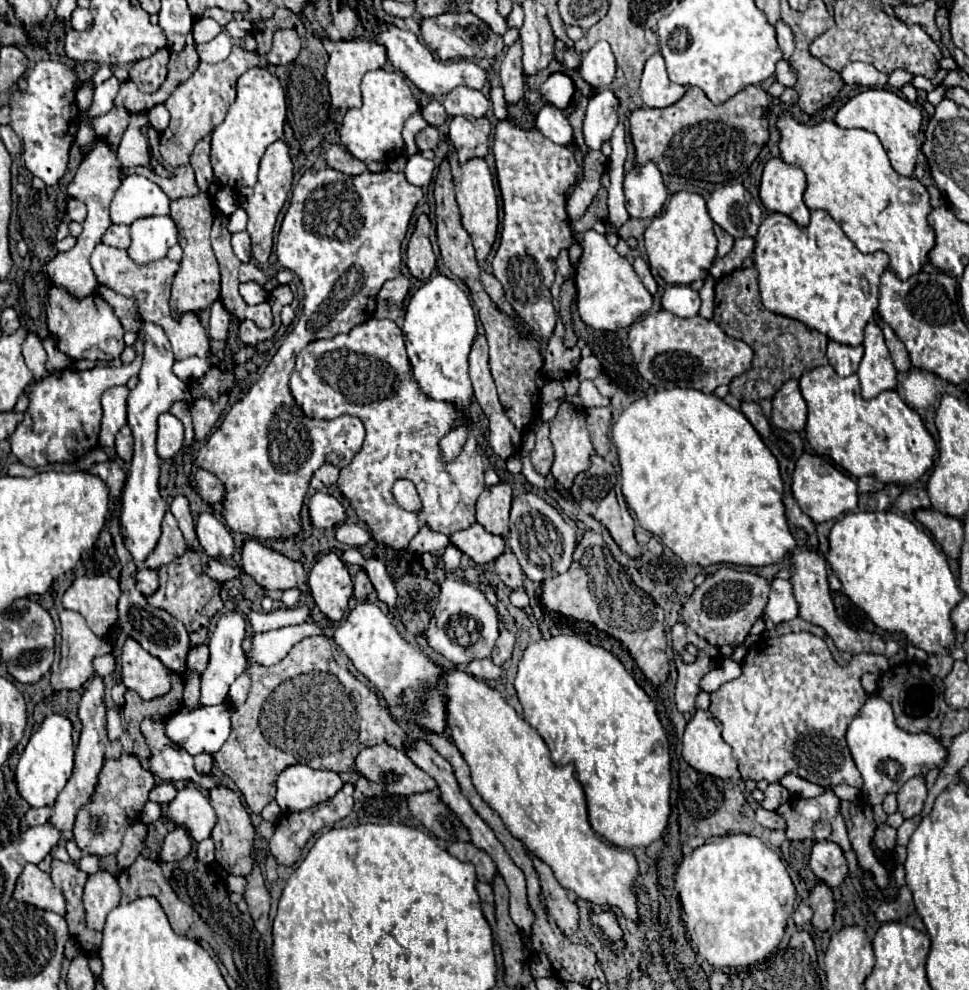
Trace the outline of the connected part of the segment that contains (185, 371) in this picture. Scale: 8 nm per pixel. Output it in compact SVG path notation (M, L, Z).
M190 356L186 360L176 360L174 362L174 374L182 380L182 382L192 382L202 378L208 370L212 368L212 362L208 358L198 358L198 356Z

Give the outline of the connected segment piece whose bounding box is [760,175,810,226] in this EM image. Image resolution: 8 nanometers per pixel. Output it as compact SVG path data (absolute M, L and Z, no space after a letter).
M806 175L796 185L760 185L760 200L764 208L790 216L796 224L810 222L810 210L804 204Z

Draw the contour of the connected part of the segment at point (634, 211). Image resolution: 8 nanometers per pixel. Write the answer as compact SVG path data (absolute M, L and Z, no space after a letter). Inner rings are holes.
M646 162L642 166L634 164L626 178L624 178L624 196L626 196L626 210L630 214L630 218L656 218L658 214L662 214L664 210L664 204L668 200L668 188L662 180L662 174L656 166L656 162Z

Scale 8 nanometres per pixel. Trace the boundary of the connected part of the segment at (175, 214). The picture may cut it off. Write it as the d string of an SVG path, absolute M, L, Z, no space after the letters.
M200 186L200 194L194 198L180 198L170 204L170 216L178 228L178 242L184 250L184 256L180 260L180 272L174 276L172 284L172 296L170 296L170 308L172 316L180 318L188 312L198 314L204 308L210 308L212 302L220 298L220 272L218 272L218 262L210 246L210 210L214 206L214 192L220 188L218 186Z

